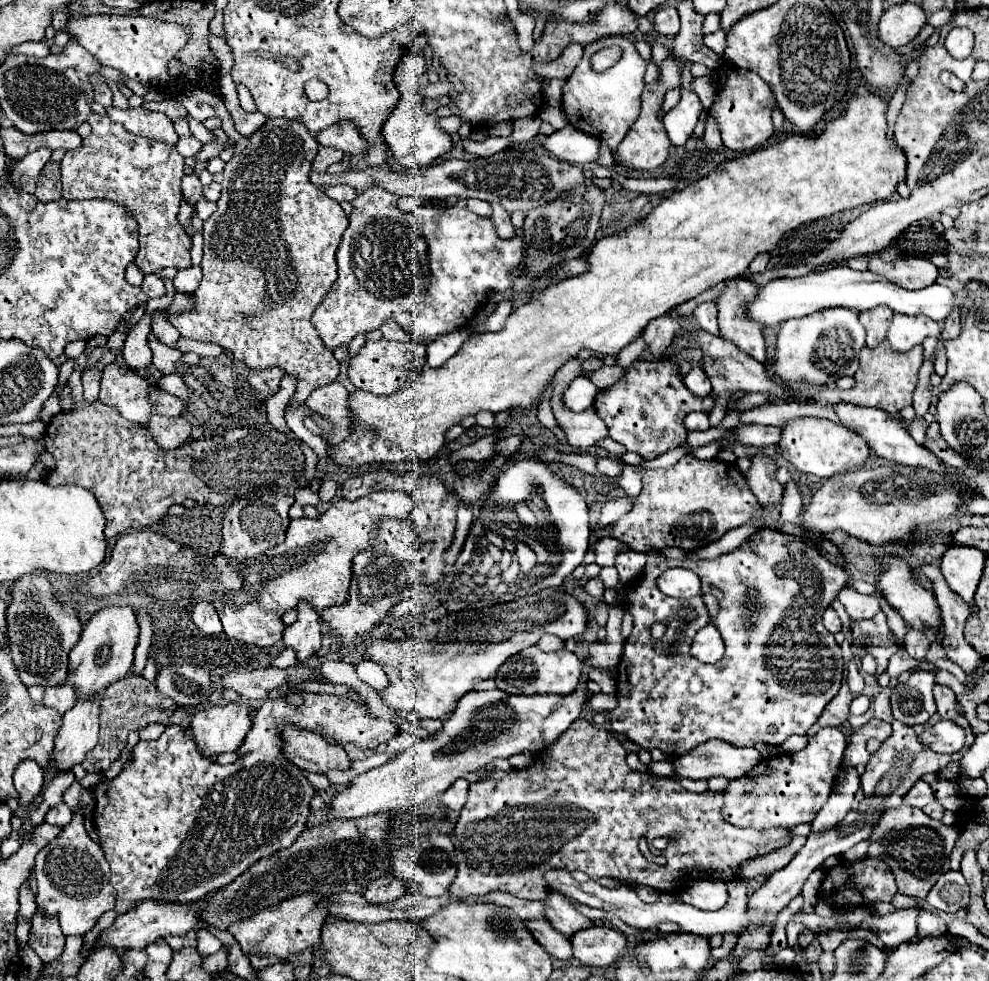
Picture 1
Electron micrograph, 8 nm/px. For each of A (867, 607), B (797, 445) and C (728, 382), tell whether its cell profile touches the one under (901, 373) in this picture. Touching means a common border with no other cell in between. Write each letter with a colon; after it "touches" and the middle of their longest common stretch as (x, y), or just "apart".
A: apart
B: touches (811, 416)
C: touches (779, 401)

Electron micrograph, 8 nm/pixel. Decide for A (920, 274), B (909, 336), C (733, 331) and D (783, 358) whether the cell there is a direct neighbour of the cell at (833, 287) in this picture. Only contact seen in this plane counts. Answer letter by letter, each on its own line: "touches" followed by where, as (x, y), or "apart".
A: touches (897, 285)
B: touches (918, 314)
C: touches (745, 310)
D: touches (820, 310)

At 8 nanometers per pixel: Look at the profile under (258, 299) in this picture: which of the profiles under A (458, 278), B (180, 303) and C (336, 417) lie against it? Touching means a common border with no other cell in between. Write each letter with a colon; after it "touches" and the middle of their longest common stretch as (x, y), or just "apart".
A: touches (328, 290)
B: touches (184, 310)
C: touches (312, 390)

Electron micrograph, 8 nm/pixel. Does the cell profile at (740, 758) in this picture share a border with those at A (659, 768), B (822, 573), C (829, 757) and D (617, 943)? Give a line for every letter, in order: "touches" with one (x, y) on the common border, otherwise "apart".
A: touches (673, 771)
B: touches (710, 740)
C: touches (747, 772)
D: apart

